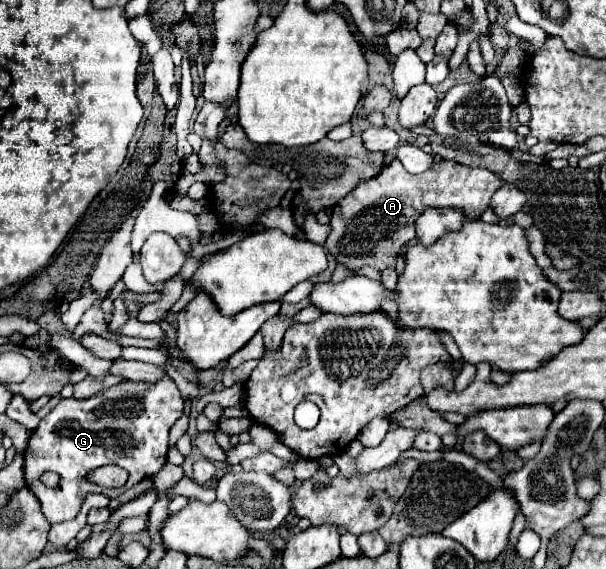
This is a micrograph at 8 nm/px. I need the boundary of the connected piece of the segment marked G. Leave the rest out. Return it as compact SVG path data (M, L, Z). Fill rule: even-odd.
M163 376L157 382L123 380L99 394L77 400L61 400L37 426L25 458L27 488L39 498L41 512L51 524L73 520L87 494L97 492L117 498L137 482L157 474L169 450L169 430L183 414L183 396L173 378ZM103 464L119 464L129 472L129 480L121 488L101 488L87 480L87 474ZM43 472L57 472L59 484L47 488L41 482Z

